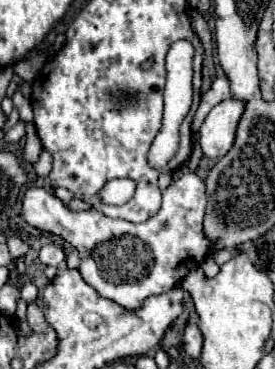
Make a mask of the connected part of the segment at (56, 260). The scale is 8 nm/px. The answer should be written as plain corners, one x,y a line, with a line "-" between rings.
45,243
45,245
41,247
41,251
39,251
39,259
41,259
43,265
53,265
53,267
57,267
61,261
65,261
65,253
63,253
61,247
57,247
57,245
53,245
53,243

